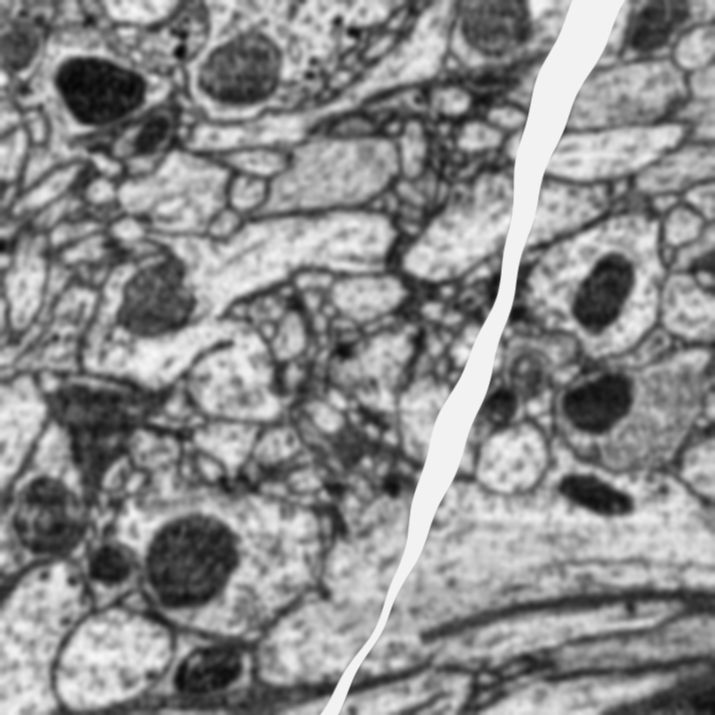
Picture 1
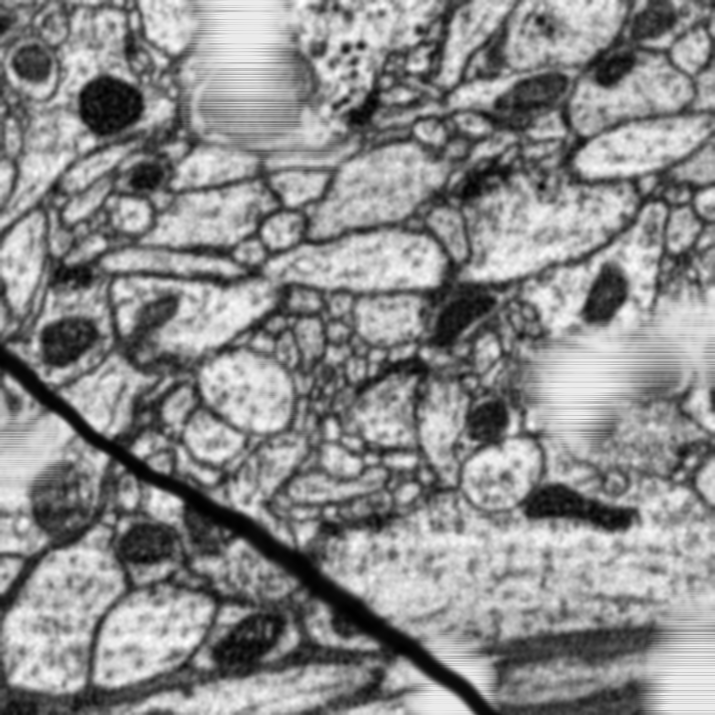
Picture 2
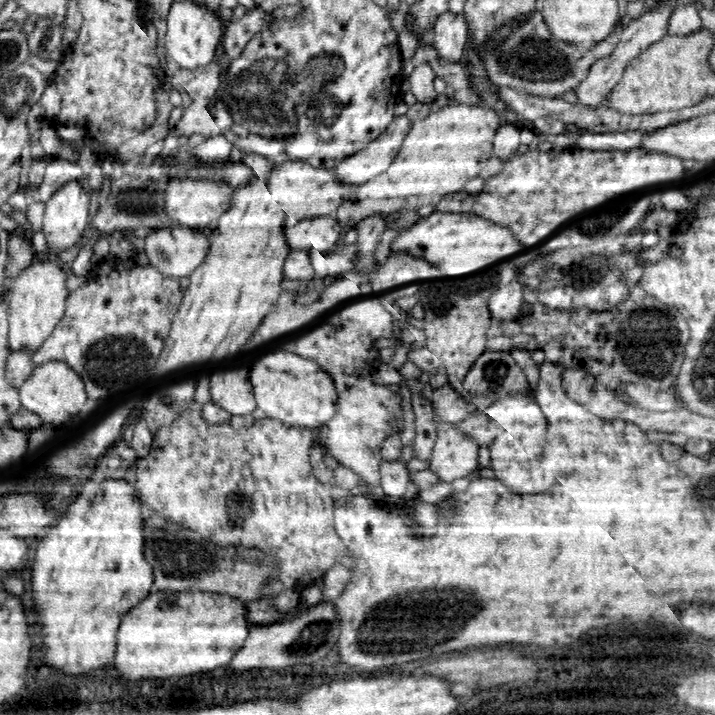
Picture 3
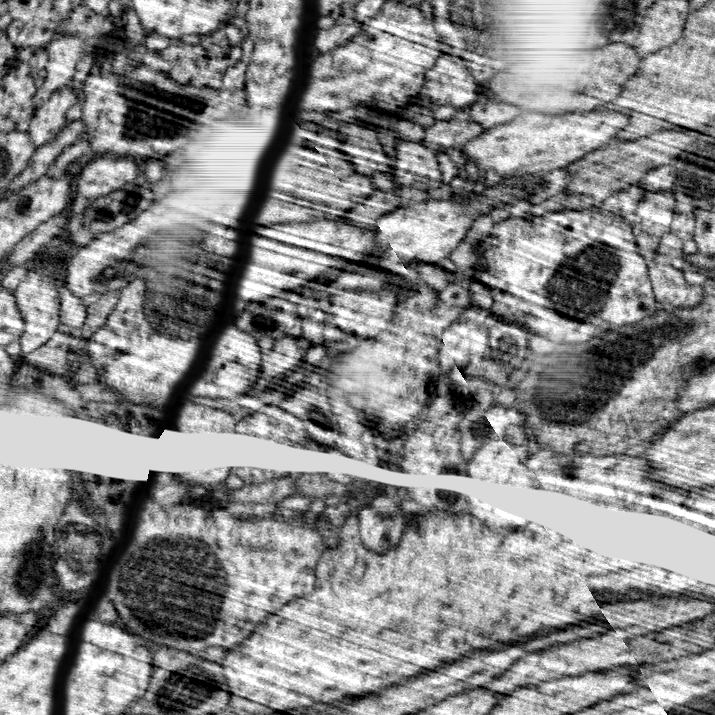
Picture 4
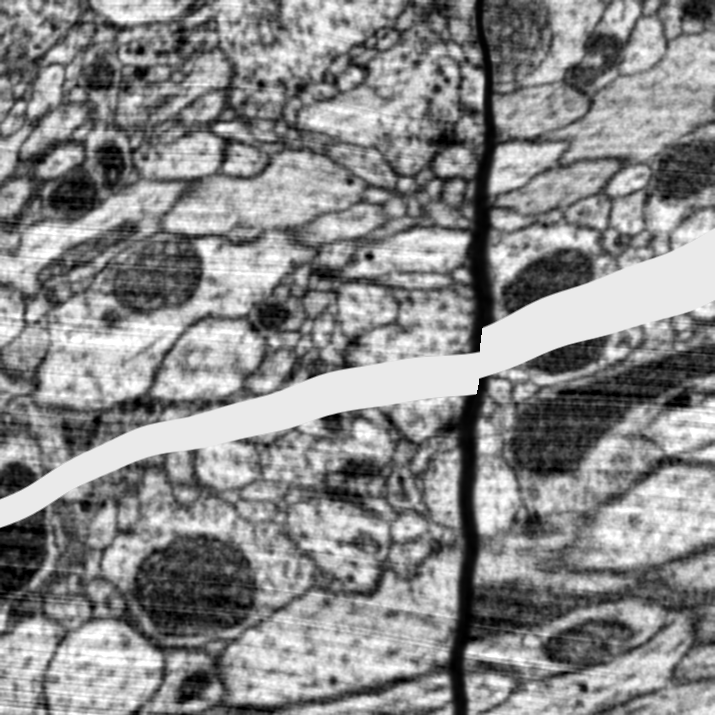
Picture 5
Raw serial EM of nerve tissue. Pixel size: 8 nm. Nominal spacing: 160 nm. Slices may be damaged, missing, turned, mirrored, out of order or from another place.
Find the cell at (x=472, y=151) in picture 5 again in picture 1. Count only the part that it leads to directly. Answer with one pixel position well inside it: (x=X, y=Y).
(x=475, y=137)

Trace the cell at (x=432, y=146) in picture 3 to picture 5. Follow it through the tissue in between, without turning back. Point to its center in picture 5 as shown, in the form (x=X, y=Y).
(x=301, y=185)

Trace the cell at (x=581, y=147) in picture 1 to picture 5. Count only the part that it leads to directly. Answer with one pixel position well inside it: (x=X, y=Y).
(x=510, y=166)

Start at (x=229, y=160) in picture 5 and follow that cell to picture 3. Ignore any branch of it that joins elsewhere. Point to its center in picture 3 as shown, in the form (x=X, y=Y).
(x=315, y=235)

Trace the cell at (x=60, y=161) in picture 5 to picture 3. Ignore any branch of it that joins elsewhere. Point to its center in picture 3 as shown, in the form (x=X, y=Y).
(x=178, y=250)

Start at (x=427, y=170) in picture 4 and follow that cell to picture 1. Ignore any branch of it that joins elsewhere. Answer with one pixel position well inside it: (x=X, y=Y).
(x=414, y=146)

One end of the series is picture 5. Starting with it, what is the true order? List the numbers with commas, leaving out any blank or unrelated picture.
5, 4, 1, 2, 3

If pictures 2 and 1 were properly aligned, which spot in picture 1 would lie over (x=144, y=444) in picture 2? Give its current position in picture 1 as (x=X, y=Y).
(x=155, y=436)

